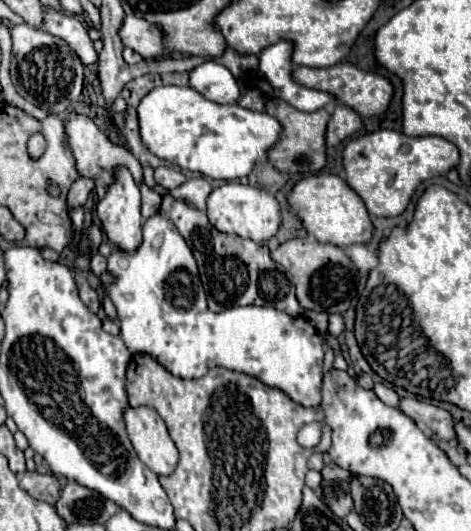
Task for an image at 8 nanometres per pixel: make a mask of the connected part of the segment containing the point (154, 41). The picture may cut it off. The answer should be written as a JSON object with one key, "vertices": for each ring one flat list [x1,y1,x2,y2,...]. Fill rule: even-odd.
{"vertices":[[125,16,123,18,123,28,119,28,119,36,121,36,125,46,131,46,145,60,161,58,165,54,161,28,155,26,155,24,149,24,143,18]]}

